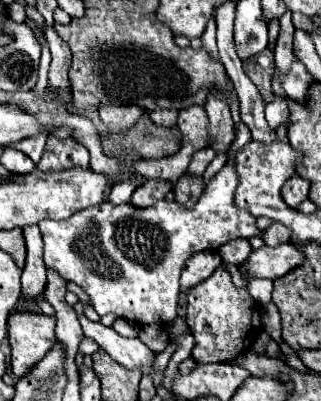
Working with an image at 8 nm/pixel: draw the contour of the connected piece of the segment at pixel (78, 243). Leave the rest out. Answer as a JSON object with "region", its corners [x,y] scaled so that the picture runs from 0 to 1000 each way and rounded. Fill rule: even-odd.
{"region":[[[741,304],[710,404],[654,449],[598,524],[567,519],[548,499],[505,494],[480,519],[417,519],[405,504],[324,504],[249,524],[206,549],[131,549],[118,564],[137,594],[143,668],[174,673],[193,698],[243,708],[312,788],[355,783],[399,803],[449,803],[442,813],[517,813],[542,803],[555,788],[555,698],[573,653],[604,628],[679,623],[729,594],[816,584],[798,569],[798,544],[729,509],[729,479],[741,469],[729,394],[779,349],[779,319]]]}

